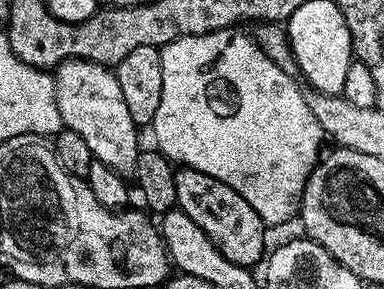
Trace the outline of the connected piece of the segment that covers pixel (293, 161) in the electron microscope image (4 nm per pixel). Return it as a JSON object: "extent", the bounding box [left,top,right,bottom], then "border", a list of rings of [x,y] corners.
{"extent":[152,29,324,228],"border":[[[229,29],[184,36],[161,47],[164,92],[160,92],[160,108],[156,108],[152,131],[163,156],[187,170],[204,172],[228,184],[256,208],[256,216],[265,226],[274,228],[299,213],[302,189],[323,153],[324,135],[316,116],[312,116],[312,108],[308,108],[303,87],[272,64],[253,37],[234,33],[238,32]]]}

